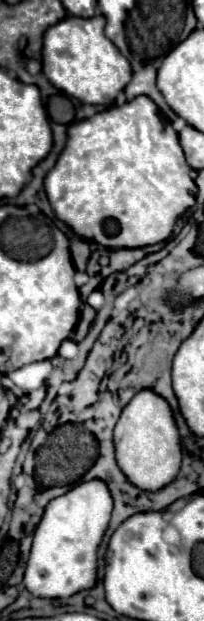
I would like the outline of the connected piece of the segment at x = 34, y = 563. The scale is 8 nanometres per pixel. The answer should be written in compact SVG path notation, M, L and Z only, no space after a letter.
M99 480L83 482L71 490L71 494L59 496L49 502L33 538L33 546L29 552L27 568L25 568L25 588L37 596L37 598L67 598L81 590L91 590L97 582L97 548L101 544L101 538L109 526L113 508L113 498Z

